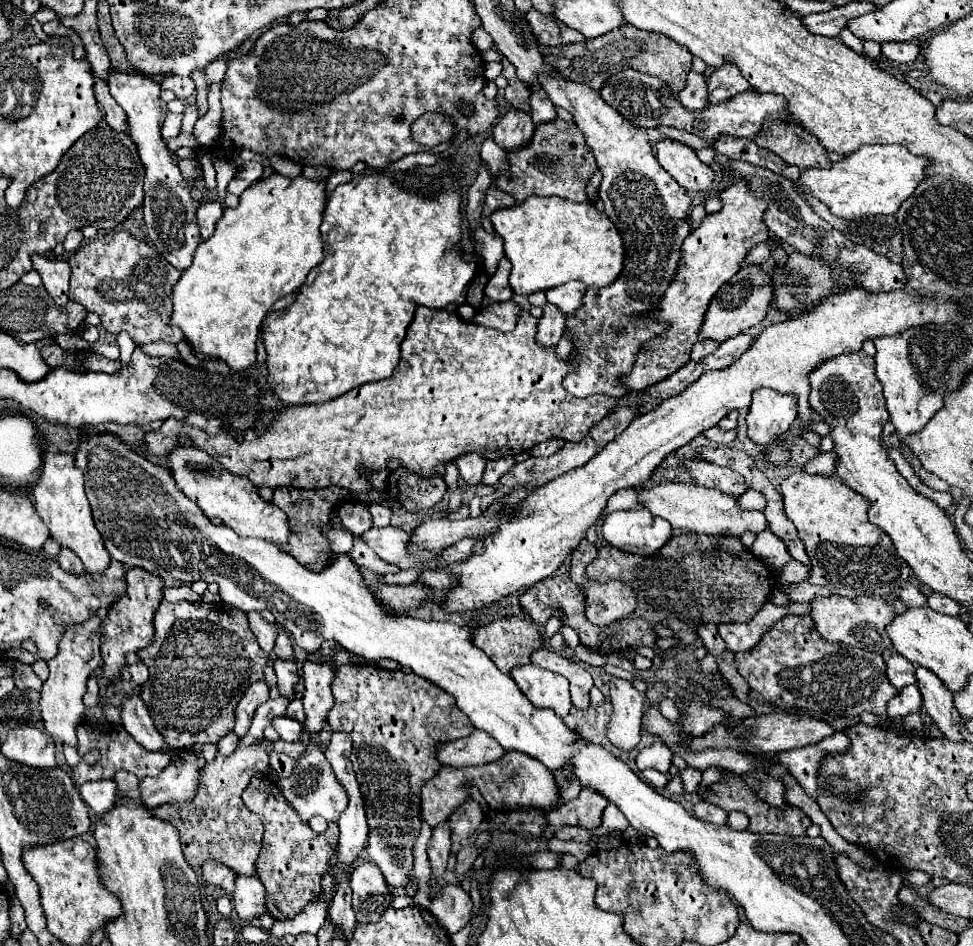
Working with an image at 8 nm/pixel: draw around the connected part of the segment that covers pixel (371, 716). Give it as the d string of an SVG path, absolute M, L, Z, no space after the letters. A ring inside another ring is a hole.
M344 665L338 669L336 679L332 681L334 707L328 713L328 725L332 731L346 731L352 737L352 765L360 781L360 791L366 805L368 817L368 855L380 867L386 883L390 887L408 887L412 885L414 871L414 853L412 845L420 835L422 825L422 807L420 807L420 789L430 781L440 763L436 761L436 743L454 741L474 731L472 721L456 707L456 701L446 691L438 689L434 683L404 671L386 671L372 665Z

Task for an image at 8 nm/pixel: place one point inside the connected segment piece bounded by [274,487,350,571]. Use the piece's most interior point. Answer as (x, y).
(307, 511)

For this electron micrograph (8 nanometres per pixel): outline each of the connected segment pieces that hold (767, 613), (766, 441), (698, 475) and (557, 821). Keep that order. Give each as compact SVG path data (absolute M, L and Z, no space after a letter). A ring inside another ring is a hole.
M770 601L760 609L760 613L756 613L756 617L748 623L724 623L718 625L718 633L726 643L728 651L748 651L752 649L762 635L780 620L780 617L788 614L808 615L810 613L810 605L808 603L792 603L790 607L778 607L772 605Z
M758 389L752 395L752 405L746 415L746 425L748 425L748 437L754 445L764 447L764 461L770 469L776 467L786 467L790 459L790 451L780 443L782 433L786 433L796 419L796 397L794 395L782 395L772 389Z
M690 459L690 461L682 461L682 467L690 473L690 477L696 485L720 489L722 493L728 493L728 495L734 495L734 497L740 497L748 489L742 475L734 473L732 469L718 467L714 463Z
M582 789L578 799L572 799L568 805L556 807L550 811L550 815L546 815L544 833L540 839L548 841L550 829L558 831L562 825L578 825L586 829L600 825L600 817L606 805L608 805L608 799L600 797L596 789Z

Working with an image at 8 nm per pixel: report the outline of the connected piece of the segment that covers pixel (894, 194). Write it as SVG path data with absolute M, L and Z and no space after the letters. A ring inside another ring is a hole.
M868 145L860 147L842 161L832 163L830 169L802 171L798 185L802 191L812 193L812 197L826 203L838 217L856 219L880 213L894 215L902 201L908 199L924 179L924 167L926 159L912 155L902 145Z

